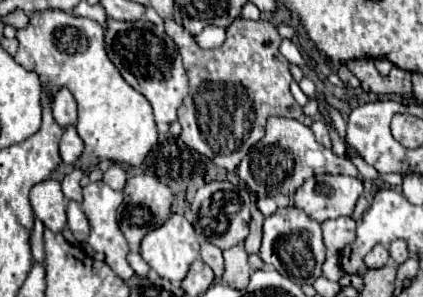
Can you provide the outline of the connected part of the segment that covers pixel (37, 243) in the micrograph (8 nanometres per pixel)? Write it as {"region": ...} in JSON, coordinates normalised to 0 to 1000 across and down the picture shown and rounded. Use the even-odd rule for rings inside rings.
{"region":[[[85,737],[80,751],[80,771],[76,771],[76,798],[71,798],[71,825],[76,825],[76,859],[80,859],[80,879],[104,892],[104,758]]]}

